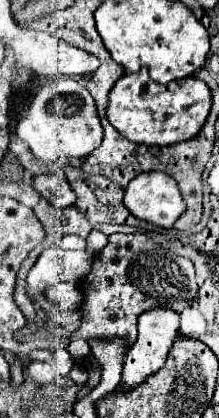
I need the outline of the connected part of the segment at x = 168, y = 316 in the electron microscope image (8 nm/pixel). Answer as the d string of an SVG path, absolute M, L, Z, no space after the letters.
M150 309L138 317L138 339L126 353L122 381L116 389L134 389L134 387L142 385L142 381L150 373L156 373L166 363L168 351L178 335L178 325L180 325L180 315L170 309Z

